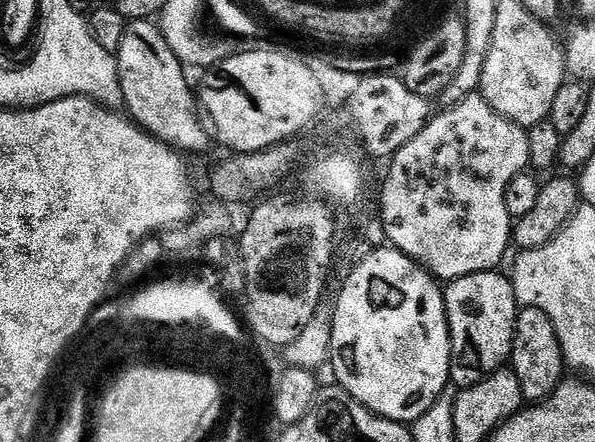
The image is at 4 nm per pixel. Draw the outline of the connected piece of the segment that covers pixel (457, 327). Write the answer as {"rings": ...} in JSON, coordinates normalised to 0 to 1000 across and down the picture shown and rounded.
{"rings":[[[829,611],[790,620],[758,636],[745,654],[753,753],[760,767],[756,860],[768,880],[810,864],[825,842],[839,842],[855,821],[871,690],[859,631],[844,618]]]}

